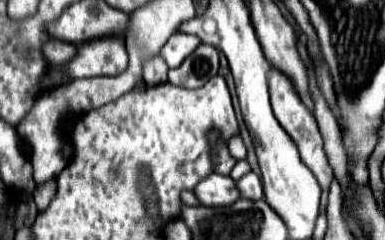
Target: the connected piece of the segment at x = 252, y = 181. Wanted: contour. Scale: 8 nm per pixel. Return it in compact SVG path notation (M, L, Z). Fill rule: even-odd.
M249 172L241 180L237 180L237 190L239 190L241 198L247 198L247 200L263 198L263 186L255 172Z

